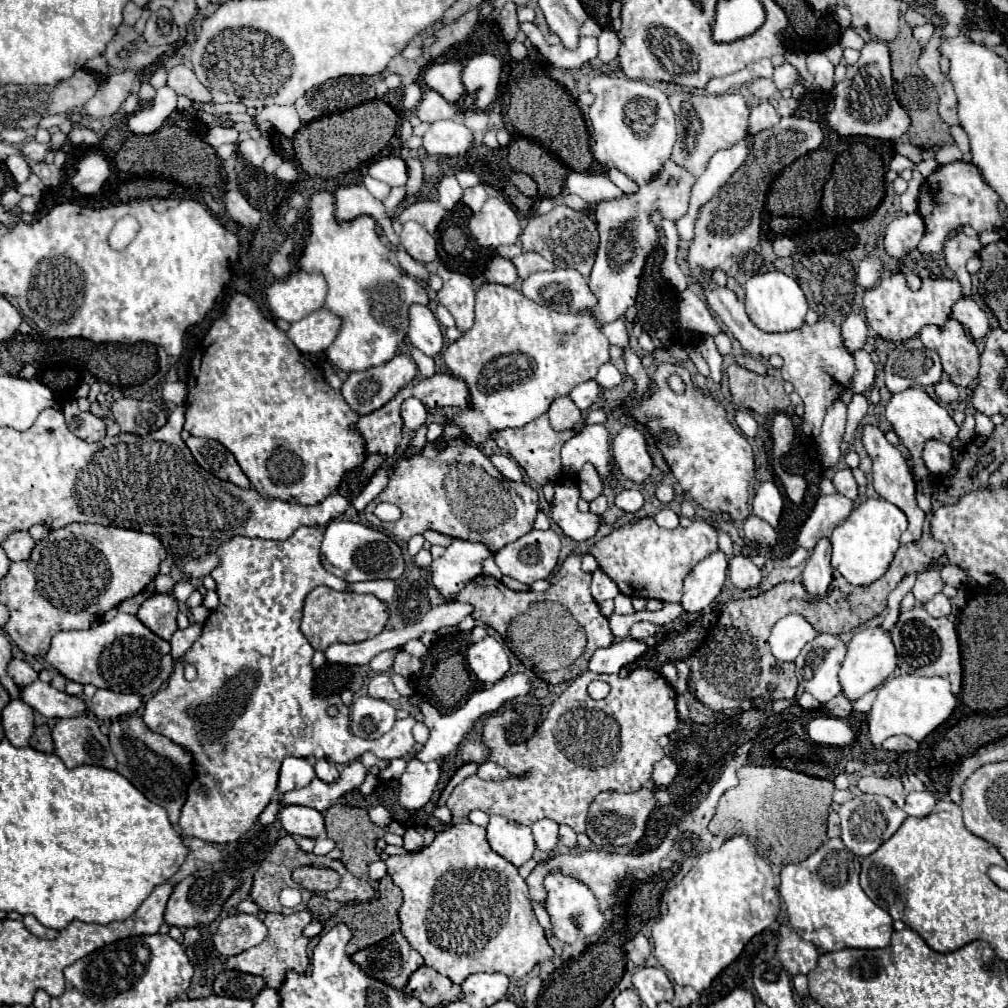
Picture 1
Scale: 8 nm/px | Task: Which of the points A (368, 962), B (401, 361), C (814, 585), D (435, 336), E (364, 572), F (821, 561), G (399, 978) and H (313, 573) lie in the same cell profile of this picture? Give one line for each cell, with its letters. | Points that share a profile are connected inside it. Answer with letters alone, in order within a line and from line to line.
A G
B
C F
D
E
H

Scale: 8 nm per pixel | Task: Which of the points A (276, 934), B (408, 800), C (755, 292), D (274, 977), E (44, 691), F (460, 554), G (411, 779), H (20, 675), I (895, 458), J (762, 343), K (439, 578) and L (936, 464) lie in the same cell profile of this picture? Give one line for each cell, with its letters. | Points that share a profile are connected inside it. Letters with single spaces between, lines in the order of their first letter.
A D
B G
C
E
F K
H
I
J
L

